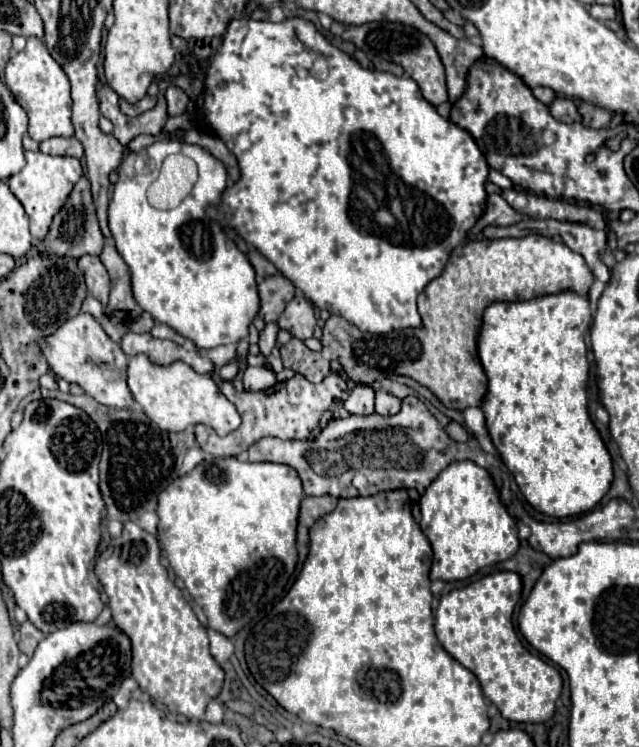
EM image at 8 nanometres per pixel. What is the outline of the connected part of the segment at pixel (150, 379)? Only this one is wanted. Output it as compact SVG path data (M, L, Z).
M134 355L128 361L128 389L144 415L152 419L162 431L184 431L190 425L210 425L220 437L232 433L240 425L236 407L220 393L210 375L196 373L190 365L174 361L170 365L156 365L146 355Z

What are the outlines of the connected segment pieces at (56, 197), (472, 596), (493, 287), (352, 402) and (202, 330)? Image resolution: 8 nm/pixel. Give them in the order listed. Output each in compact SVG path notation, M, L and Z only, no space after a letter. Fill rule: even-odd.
M26 151L24 157L26 157L24 169L8 179L8 187L16 195L16 199L22 203L22 207L26 209L26 215L30 217L32 237L42 239L48 231L52 217L64 205L74 183L82 177L82 165L80 165L78 159L72 159L68 155L56 155L54 157L54 155L44 155L40 151L38 153Z
M512 571L480 577L440 599L434 627L442 647L478 677L482 693L500 709L504 719L516 723L544 723L554 715L556 699L562 691L562 677L554 665L532 655L520 643L512 627L512 613L520 591L520 577Z
M528 235L522 239L490 239L470 241L456 247L436 279L418 295L418 313L422 327L404 329L398 333L376 335L362 333L344 317L330 315L324 325L324 347L320 353L304 347L302 341L290 339L280 347L284 367L318 383L330 373L330 361L338 359L346 375L356 383L372 383L372 373L398 373L426 385L446 407L462 411L480 405L486 393L486 375L478 363L476 335L482 311L492 301L518 301L574 291L586 295L594 283L582 255L574 253L564 243L556 243L544 235Z
M354 385L344 401L344 409L354 415L374 413L374 389L370 385Z
M162 139L128 157L118 167L118 181L108 209L108 223L116 249L130 269L136 303L156 321L170 325L198 349L238 343L258 313L254 267L228 239L222 227L206 215L206 207L226 187L226 169L198 145ZM170 153L184 153L198 165L198 181L190 195L170 211L156 211L146 201L146 187Z

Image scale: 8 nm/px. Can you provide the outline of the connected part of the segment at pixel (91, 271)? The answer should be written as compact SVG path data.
M84 255L84 257L78 259L78 267L84 273L86 287L88 287L90 295L96 297L106 307L108 297L110 297L110 277L108 277L106 267L102 265L102 261L98 257Z

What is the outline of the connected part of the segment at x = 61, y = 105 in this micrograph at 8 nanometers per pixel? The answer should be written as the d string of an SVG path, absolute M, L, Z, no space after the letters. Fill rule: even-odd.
M28 37L26 47L16 53L4 71L6 85L10 87L16 101L28 113L28 135L34 141L44 141L50 137L72 137L72 99L70 99L70 85L64 69L52 59L48 49L44 47L42 39Z

